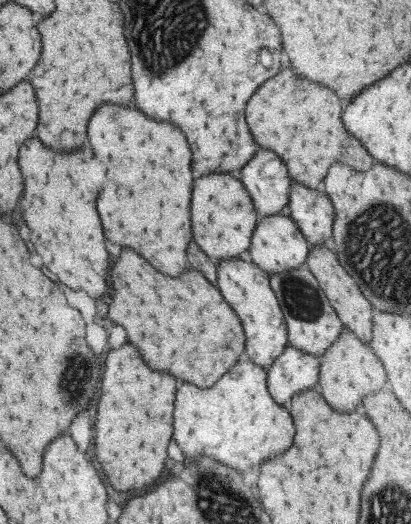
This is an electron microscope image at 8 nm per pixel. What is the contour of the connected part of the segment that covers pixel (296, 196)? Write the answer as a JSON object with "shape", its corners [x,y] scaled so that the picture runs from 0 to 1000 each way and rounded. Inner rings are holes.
{"shape":[[[723,344],[708,347],[706,365],[696,403],[742,448],[754,471],[803,466],[815,403],[798,372]]]}

